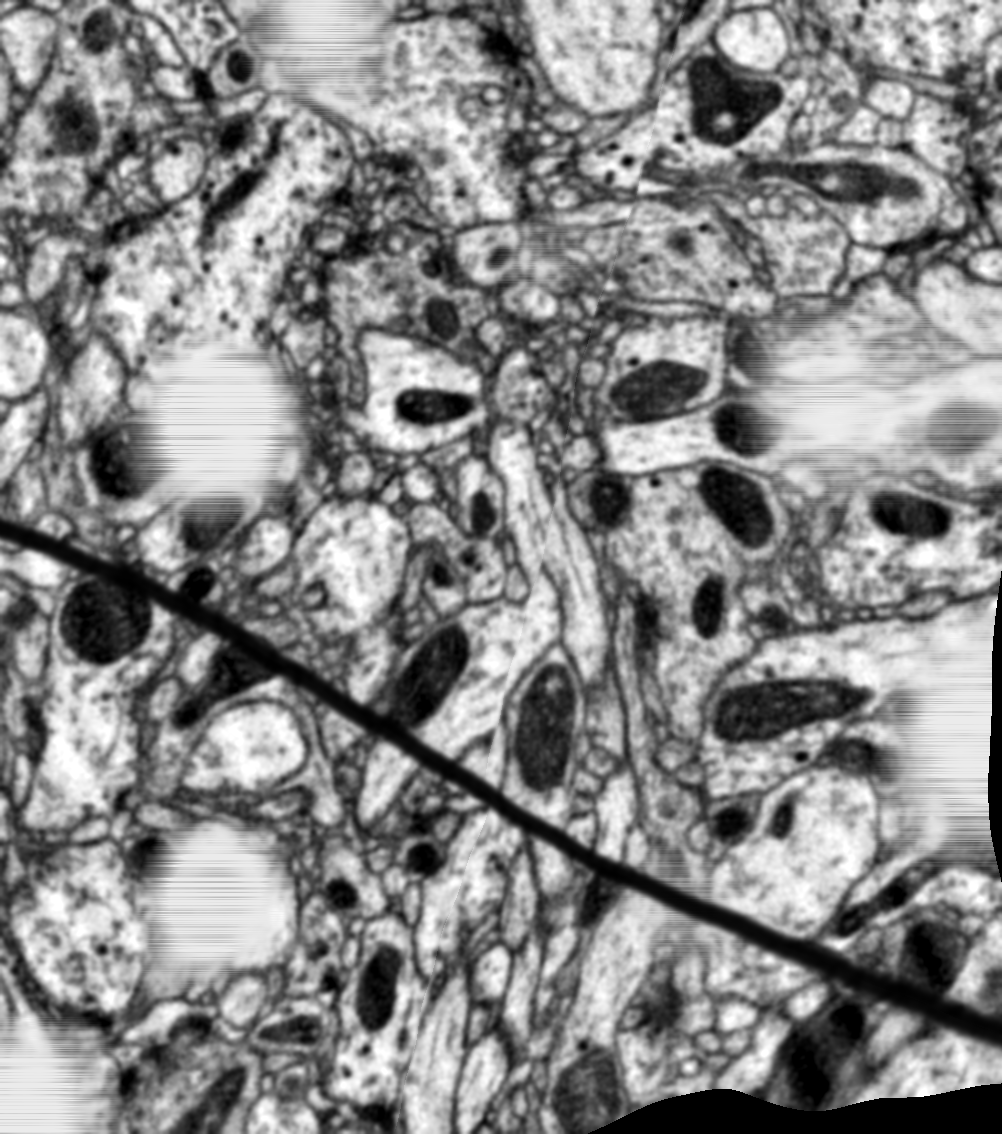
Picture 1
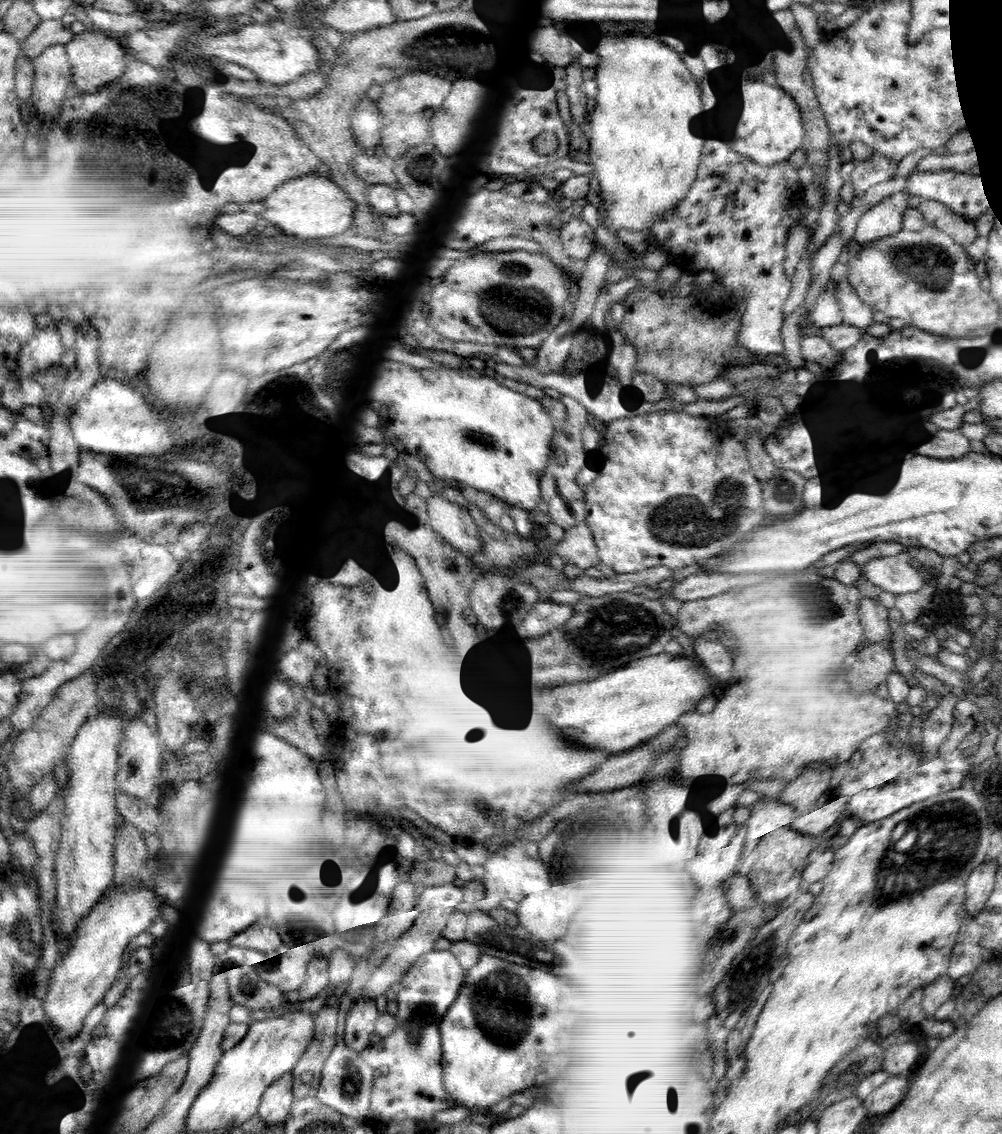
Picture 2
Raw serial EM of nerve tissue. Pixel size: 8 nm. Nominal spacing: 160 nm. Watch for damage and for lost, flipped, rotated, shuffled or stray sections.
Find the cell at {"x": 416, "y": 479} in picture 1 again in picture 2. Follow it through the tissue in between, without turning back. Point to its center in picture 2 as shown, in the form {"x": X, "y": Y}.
{"x": 454, "y": 524}

